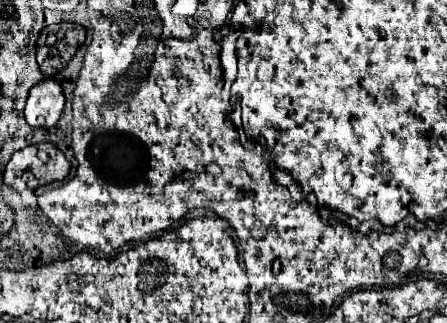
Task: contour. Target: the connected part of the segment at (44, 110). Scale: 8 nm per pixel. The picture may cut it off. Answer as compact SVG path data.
M45 77L41 83L29 89L27 105L25 105L25 119L29 125L35 127L53 127L63 111L65 95L61 85L53 77Z

